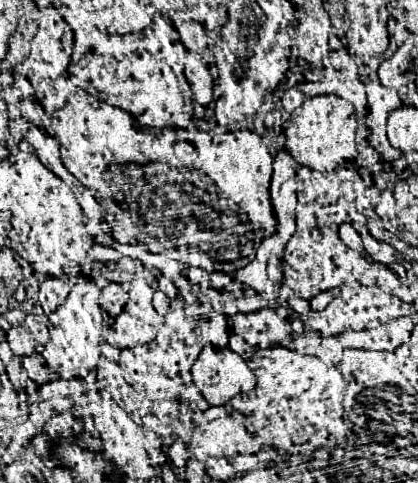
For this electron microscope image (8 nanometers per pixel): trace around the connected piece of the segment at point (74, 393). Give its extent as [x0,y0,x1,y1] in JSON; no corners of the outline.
[29,377,87,425]

